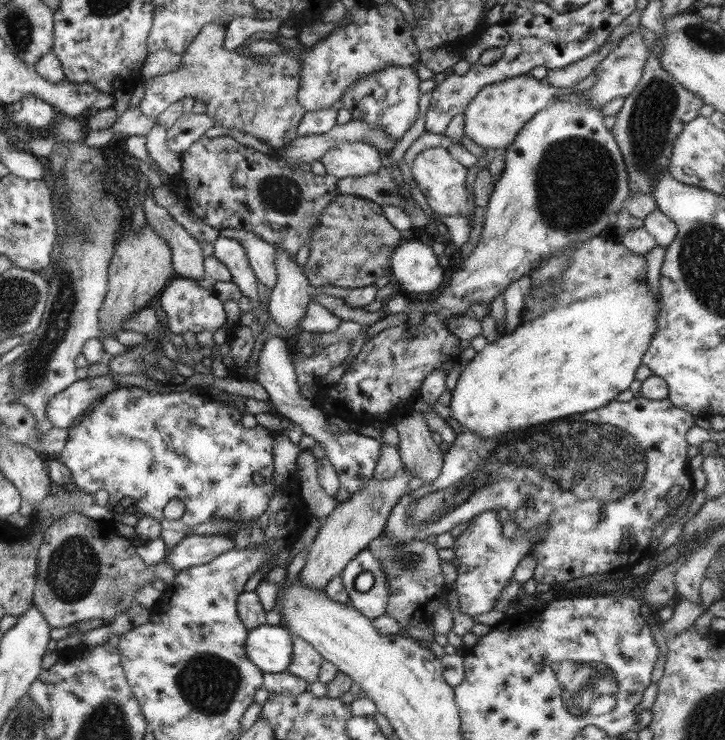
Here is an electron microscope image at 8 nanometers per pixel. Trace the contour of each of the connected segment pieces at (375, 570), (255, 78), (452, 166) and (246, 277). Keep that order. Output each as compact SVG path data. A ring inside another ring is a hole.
M361 550L353 560L347 562L347 566L341 572L341 580L343 580L343 588L349 596L349 606L359 610L363 616L375 620L379 616L385 616L387 610L387 600L389 600L389 584L387 584L387 576L379 564L379 560L373 556L371 550ZM361 572L371 572L375 578L373 588L367 594L361 594L353 588L353 580L357 574Z
M211 22L207 24L201 34L195 38L193 44L189 44L189 48L183 54L181 60L181 68L177 68L175 72L163 74L163 76L155 76L151 80L145 82L145 96L139 102L141 114L149 116L149 118L157 118L159 114L165 114L165 110L179 102L181 98L191 96L197 102L203 102L207 106L205 116L213 120L213 126L221 126L221 128L235 128L239 132L245 132L253 138L257 138L259 142L271 146L273 150L279 150L281 146L285 148L287 144L291 144L297 138L297 126L303 120L303 116L307 114L305 108L301 108L297 104L297 88L299 88L299 60L297 54L291 50L285 50L281 54L273 54L273 56L265 56L263 60L253 60L249 58L241 58L237 56L237 52L225 52L223 50L223 34L225 34L227 26L219 24L219 22Z
M435 146L435 148L425 148L421 154L415 156L415 160L409 164L413 180L419 188L419 192L425 196L427 206L441 214L441 216L465 216L469 222L473 220L473 198L469 198L469 192L465 188L465 176L467 168L463 168L459 162L455 162L445 146Z
M219 236L213 242L213 258L217 258L223 266L227 266L227 270L233 276L231 282L235 286L239 286L239 290L243 292L243 298L249 298L251 304L257 306L257 282L259 280L257 280L253 268L249 266L243 246L237 240Z

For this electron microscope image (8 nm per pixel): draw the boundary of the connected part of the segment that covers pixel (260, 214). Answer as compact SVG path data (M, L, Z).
M201 136L197 142L193 142L181 156L181 172L171 182L169 190L187 206L189 212L193 212L201 222L215 230L249 230L257 234L261 240L283 248L285 252L295 258L301 244L309 244L309 236L313 226L317 224L317 218L325 206L329 206L337 198L337 178L327 176L315 176L311 172L299 170L299 166L291 166L283 160L267 158L265 154L237 144L231 136L219 136L219 138L205 138Z

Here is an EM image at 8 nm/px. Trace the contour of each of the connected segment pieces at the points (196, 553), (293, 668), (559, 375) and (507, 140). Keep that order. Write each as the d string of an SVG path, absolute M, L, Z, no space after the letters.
M187 536L175 548L165 550L165 562L169 562L175 572L189 570L193 566L207 564L219 554L225 554L235 548L235 542L225 536Z
M293 636L293 656L291 656L291 664L287 668L287 674L297 676L311 686L313 682L319 680L319 668L323 662L325 660L311 644L301 640L299 636Z
M645 276L625 288L561 304L541 318L521 322L511 334L479 350L463 368L451 392L451 422L485 440L511 428L607 406L635 380L641 358L657 332L659 310L661 300L649 290Z
M529 74L525 76L515 76L491 86L485 86L467 106L463 112L465 118L465 136L471 138L475 144L479 144L481 148L489 150L489 148L501 148L507 150L507 146L513 144L515 136L519 134L519 130L539 112L551 106L553 96L555 96L555 88L549 86L549 82L543 80L535 80Z

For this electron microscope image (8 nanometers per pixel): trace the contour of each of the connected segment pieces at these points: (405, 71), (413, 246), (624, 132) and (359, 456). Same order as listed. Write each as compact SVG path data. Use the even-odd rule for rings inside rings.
M389 64L379 72L371 72L363 76L357 84L353 84L345 96L341 98L343 108L351 112L351 120L363 122L367 126L383 130L387 136L391 136L395 142L415 124L419 112L417 112L417 102L421 98L417 86L419 78L413 68L403 68Z
M411 238L395 248L391 256L391 278L395 288L403 288L405 292L433 294L443 288L447 274L431 248Z
M639 26L645 44L649 46L649 58L645 62L645 68L641 72L639 86L625 98L623 108L615 116L613 124L613 138L621 150L623 166L627 172L627 182L631 194L651 194L657 176L661 170L667 170L671 154L673 154L673 142L683 132L685 124L689 124L693 118L699 116L699 108L703 106L701 98L685 90L677 80L671 78L669 72L661 68L661 62L653 54L655 34L647 30L645 26Z
M265 334L263 338L265 338L265 344L261 352L257 354L259 358L257 360L257 384L265 390L265 394L269 396L269 402L275 406L275 414L297 424L305 436L311 436L315 442L319 442L319 446L325 450L327 462L333 466L335 474L339 476L341 486L347 488L349 494L355 494L357 490L361 490L361 486L365 486L365 482L373 478L373 472L375 472L375 466L381 454L381 440L361 436L359 432L331 434L327 416L321 414L321 410L313 408L311 400L305 400L299 394L299 384L295 378L293 362L291 362L291 356L287 354L287 342L283 338L269 336L269 334Z

